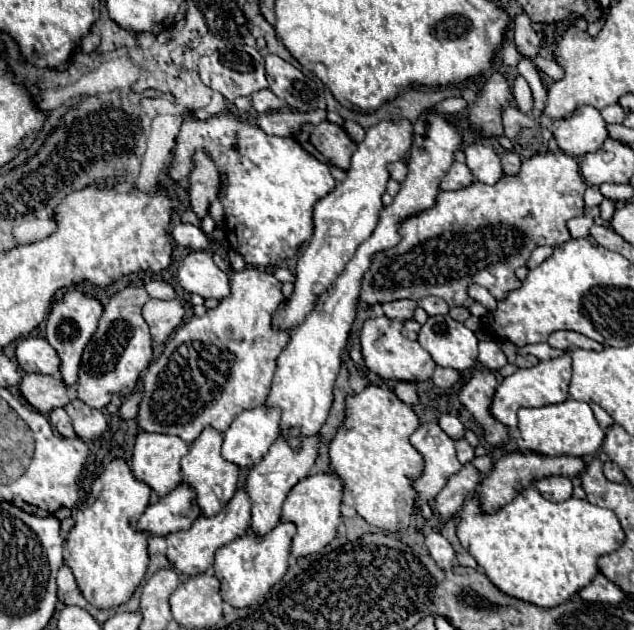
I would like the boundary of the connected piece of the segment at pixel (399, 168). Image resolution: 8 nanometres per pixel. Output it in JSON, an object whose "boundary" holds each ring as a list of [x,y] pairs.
{"boundary":[[[400,160],[400,162],[394,162],[394,164],[388,164],[388,172],[390,172],[390,178],[394,178],[398,184],[402,184],[404,178],[406,178],[406,174],[408,174],[408,168]]]}

